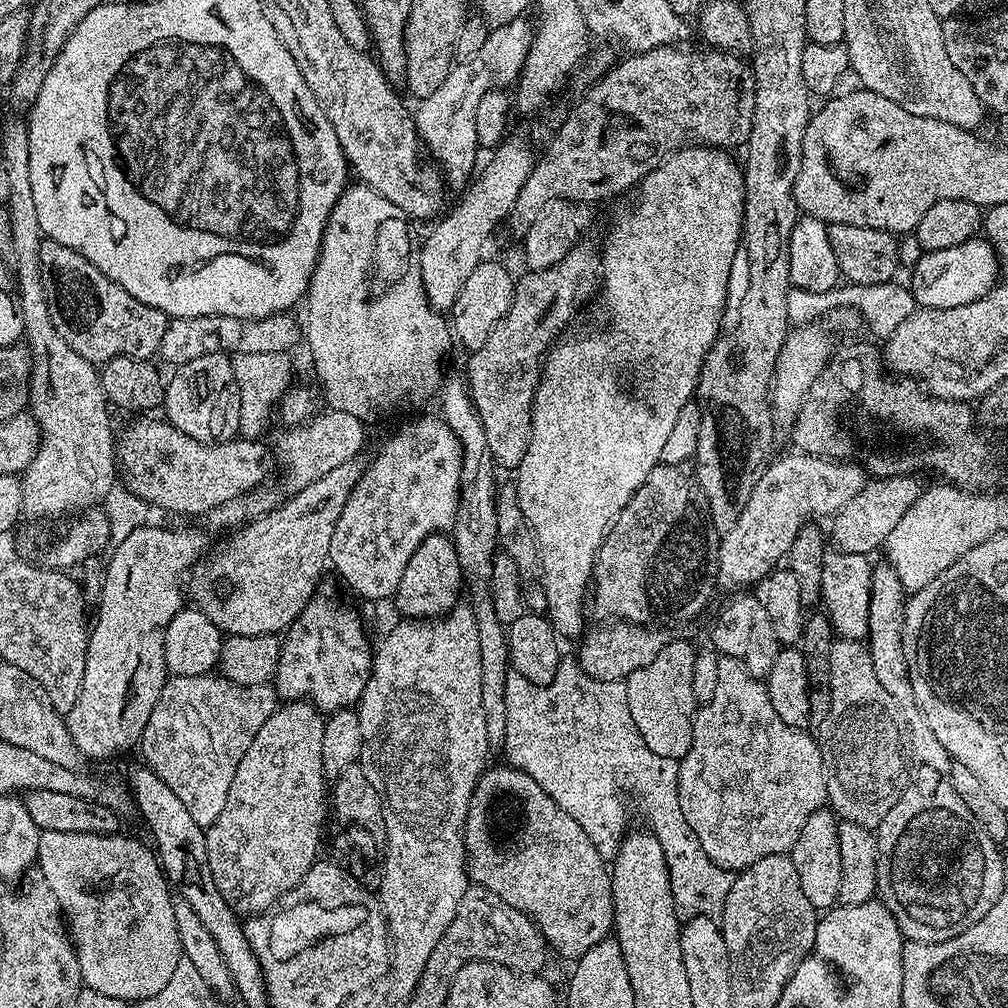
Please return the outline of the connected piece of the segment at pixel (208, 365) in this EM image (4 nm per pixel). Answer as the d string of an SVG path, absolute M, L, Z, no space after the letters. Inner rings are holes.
M215 352L194 358L194 362L173 372L176 373L172 381L169 379L164 389L163 407L168 408L168 423L203 444L233 439L240 430L240 410L236 406L224 408L224 400L235 401L240 394L233 361L223 352Z

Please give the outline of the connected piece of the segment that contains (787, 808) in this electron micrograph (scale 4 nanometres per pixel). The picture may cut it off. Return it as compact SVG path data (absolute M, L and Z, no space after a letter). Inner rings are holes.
M720 656L718 687L714 690L714 698L710 698L710 702L697 707L696 720L692 723L692 745L678 761L680 766L678 798L682 802L682 814L686 814L700 845L718 867L743 870L767 856L783 856L791 853L794 842L798 842L798 834L802 834L802 826L806 826L808 819L825 807L824 799L827 796L829 799L830 796L830 776L826 771L826 756L825 753L824 756L820 753L815 738L807 736L808 734L807 731L791 728L778 716L778 710L774 710L774 702L770 700L768 685L761 677L752 676L750 670L746 670L746 666L742 662L729 656Z

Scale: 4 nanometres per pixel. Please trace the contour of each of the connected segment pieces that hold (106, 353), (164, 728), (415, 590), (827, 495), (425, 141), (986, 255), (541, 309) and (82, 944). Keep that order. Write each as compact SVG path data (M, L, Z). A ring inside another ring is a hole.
M45 239L40 246L40 270L44 273L50 319L58 334L62 334L82 358L103 366L119 356L151 361L159 353L162 336L168 329L168 315L146 302L138 302L134 294L106 278L106 274L82 258L82 254L70 250L70 246Z
M169 675L167 686L162 690L158 702L154 706L154 714L150 714L148 729L140 735L138 752L144 755L143 763L174 790L186 806L186 811L205 830L215 822L218 814L226 806L226 798L230 798L230 782L234 782L234 773L238 771L238 762L242 762L242 754L254 742L254 734L262 730L262 722L266 722L275 714L278 707L276 689L271 683L241 684L221 683L220 692L207 692L204 688L195 688L191 679L183 676Z
M433 532L410 554L410 562L406 562L406 570L402 570L402 578L396 587L394 603L400 607L400 616L404 618L439 618L452 609L461 599L460 584L462 573L456 541L451 535Z
M792 450L789 456L780 456L775 460L776 457L758 478L758 486L754 486L754 494L750 494L746 510L738 514L738 522L734 522L732 529L719 537L716 578L721 589L744 590L747 584L759 585L787 557L788 551L794 546L794 538L804 529L805 524L816 518L812 516L834 517L870 480L869 473L856 462L829 460L827 456L809 456L799 450Z
M519 18L509 24L493 27L486 42L482 42L482 50L478 50L474 58L459 61L452 67L446 74L446 82L442 82L442 86L438 86L430 98L419 101L420 109L415 109L416 132L423 147L427 151L429 148L444 163L443 175L449 185L462 183L468 175L473 175L477 167L478 134L474 134L474 113L478 102L482 102L482 94L493 89L507 89L520 79L520 71L524 68L534 35L533 25L528 25L525 20Z
M973 238L950 250L924 252L915 268L911 269L910 289L921 308L953 308L966 306L995 288L998 283L996 251L984 238Z
M577 246L566 254L558 266L550 266L550 270L537 272L525 271L524 277L516 280L516 293L512 299L510 310L494 326L490 338L486 338L486 346L471 353L467 358L468 392L472 396L474 406L478 410L478 418L482 422L482 430L486 430L486 446L490 450L493 461L509 470L520 467L522 458L526 458L526 450L532 433L532 404L536 400L536 387L540 381L540 370L548 349L556 343L558 337L565 331L564 327L576 316L576 307L580 304L580 287L584 284L584 275L595 269L598 256L588 248Z
M41 831L36 864L60 903L80 963L81 981L98 994L135 1002L158 994L170 982L182 951L175 926L174 896L168 893L170 883L160 861L147 843L124 835Z

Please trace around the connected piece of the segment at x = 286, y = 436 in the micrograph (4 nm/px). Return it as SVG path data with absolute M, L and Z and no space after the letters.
M324 410L310 420L284 430L276 448L274 444L274 460L284 467L285 493L300 492L310 486L310 482L326 478L326 474L342 466L342 462L357 459L364 448L364 428L365 421L354 418L354 414Z

